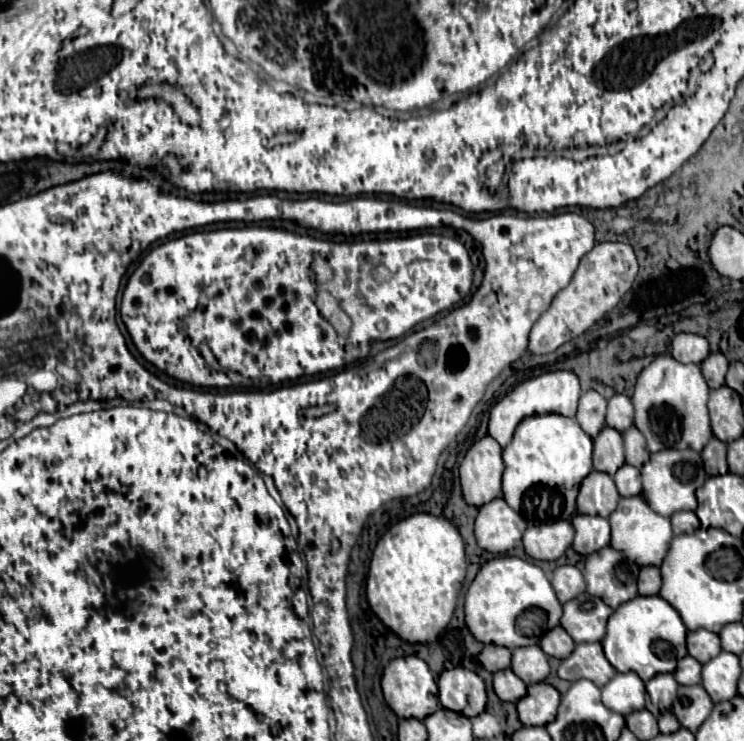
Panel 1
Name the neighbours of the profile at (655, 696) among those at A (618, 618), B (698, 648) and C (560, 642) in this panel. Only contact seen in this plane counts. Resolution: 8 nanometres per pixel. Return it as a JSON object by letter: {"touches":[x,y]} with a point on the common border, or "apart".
{"A":{"touches":[658,674]},"B":"apart","C":"apart"}

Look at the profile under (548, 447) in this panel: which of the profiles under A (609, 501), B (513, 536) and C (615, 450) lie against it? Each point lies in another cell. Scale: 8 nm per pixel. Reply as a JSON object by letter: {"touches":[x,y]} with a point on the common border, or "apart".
{"A":{"touches":[579,490]},"B":{"touches":[515,511]},"C":{"touches":[591,454]}}

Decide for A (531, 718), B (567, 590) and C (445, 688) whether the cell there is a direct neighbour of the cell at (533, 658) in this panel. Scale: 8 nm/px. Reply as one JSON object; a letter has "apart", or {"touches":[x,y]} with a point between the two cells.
{"A":{"touches":[536,682]},"B":"apart","C":"apart"}

